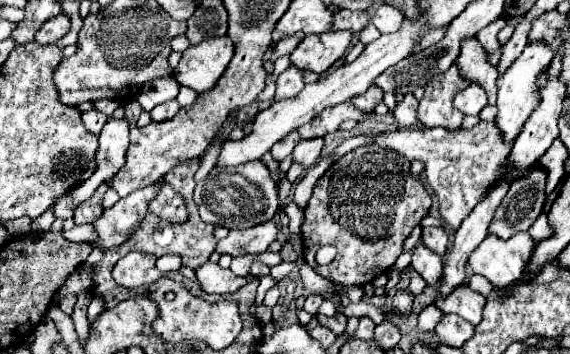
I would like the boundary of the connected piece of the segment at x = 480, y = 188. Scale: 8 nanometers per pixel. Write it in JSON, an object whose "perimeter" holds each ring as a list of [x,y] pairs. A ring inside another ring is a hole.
{"perimeter":[[[481,121],[471,131],[443,131],[429,127],[411,127],[381,131],[375,135],[379,147],[389,147],[409,161],[423,161],[427,183],[439,199],[439,215],[445,225],[457,229],[461,221],[473,211],[483,193],[499,177],[499,165],[505,165],[511,145],[507,145],[493,121]]]}

